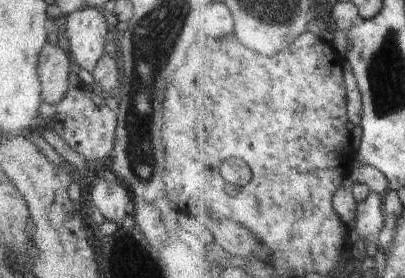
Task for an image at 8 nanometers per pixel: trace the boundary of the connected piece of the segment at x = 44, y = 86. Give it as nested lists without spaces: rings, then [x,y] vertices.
[[[58,44],[42,47],[37,62],[37,75],[41,84],[43,102],[57,105],[66,94],[70,61]]]

